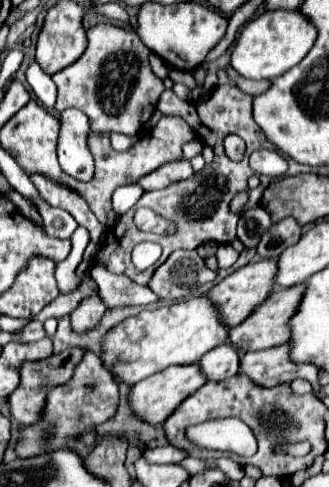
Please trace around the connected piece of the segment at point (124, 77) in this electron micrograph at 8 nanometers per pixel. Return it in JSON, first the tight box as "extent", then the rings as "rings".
{"extent":[53,24,165,136],"rings":[[[97,24],[87,30],[89,46],[83,56],[53,74],[53,82],[59,88],[55,110],[67,108],[83,110],[91,120],[93,132],[119,132],[125,136],[137,136],[141,126],[151,118],[157,108],[159,96],[165,90],[161,78],[157,78],[149,66],[151,50],[135,36],[133,30],[113,24]]]}

